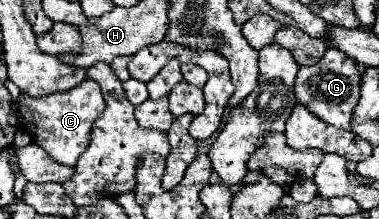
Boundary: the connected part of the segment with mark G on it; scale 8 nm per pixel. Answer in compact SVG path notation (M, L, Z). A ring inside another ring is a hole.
M327 48L323 58L315 66L299 68L299 74L295 78L297 100L327 124L347 130L351 130L349 122L351 122L353 106L357 106L359 86L361 86L361 74L357 74L357 62L341 54L341 50L337 48Z

